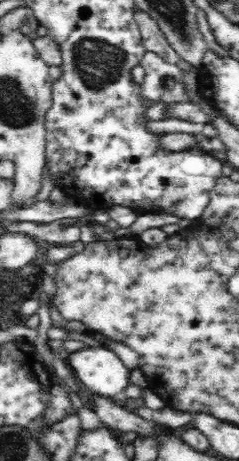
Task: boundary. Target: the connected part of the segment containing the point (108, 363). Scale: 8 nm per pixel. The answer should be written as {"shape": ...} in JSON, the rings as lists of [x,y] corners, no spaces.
{"shape":[[[88,346],[78,351],[72,352],[69,355],[64,355],[70,369],[74,371],[76,379],[80,385],[85,385],[98,396],[106,398],[114,398],[122,395],[122,391],[129,385],[130,369],[125,366],[122,359],[111,349],[100,346]]]}

